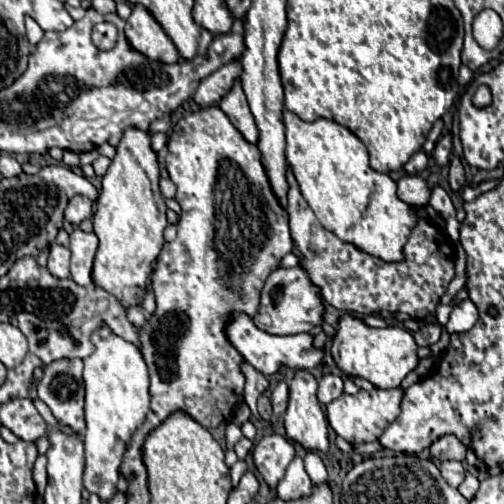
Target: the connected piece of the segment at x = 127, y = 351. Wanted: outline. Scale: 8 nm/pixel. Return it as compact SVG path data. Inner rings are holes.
M106 326L94 332L92 342L96 350L84 360L86 468L83 484L86 490L96 494L100 500L110 502L110 498L118 492L116 482L120 478L122 454L126 452L126 446L130 446L132 434L146 420L146 410L150 410L150 380L146 362L136 344L118 338Z

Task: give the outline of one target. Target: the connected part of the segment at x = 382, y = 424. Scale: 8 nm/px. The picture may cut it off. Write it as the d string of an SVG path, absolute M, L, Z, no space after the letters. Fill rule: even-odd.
M360 390L358 394L350 396L344 394L336 398L334 402L326 404L326 416L330 426L338 436L348 440L350 444L362 444L362 442L374 442L382 436L386 426L394 422L394 418L400 414L400 402L402 402L402 390Z

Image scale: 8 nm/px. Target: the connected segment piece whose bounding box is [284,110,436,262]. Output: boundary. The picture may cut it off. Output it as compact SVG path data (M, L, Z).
M284 110L284 124L286 124L286 158L294 170L300 192L306 198L312 212L316 214L318 222L326 230L334 232L340 240L354 244L358 250L370 256L382 258L384 262L402 262L404 244L412 228L418 224L418 218L432 222L436 218L434 208L430 204L414 208L402 202L396 194L396 182L388 174L382 174L370 168L366 146L360 142L358 136L354 136L348 128L340 126L338 122L318 118L314 124L308 124L300 120L296 114L290 114L288 110Z

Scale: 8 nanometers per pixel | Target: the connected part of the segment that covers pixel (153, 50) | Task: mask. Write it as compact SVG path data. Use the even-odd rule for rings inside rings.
M144 6L132 8L132 14L126 20L124 34L130 42L130 48L148 56L150 60L164 64L174 64L180 60L172 40L166 36L166 32Z

